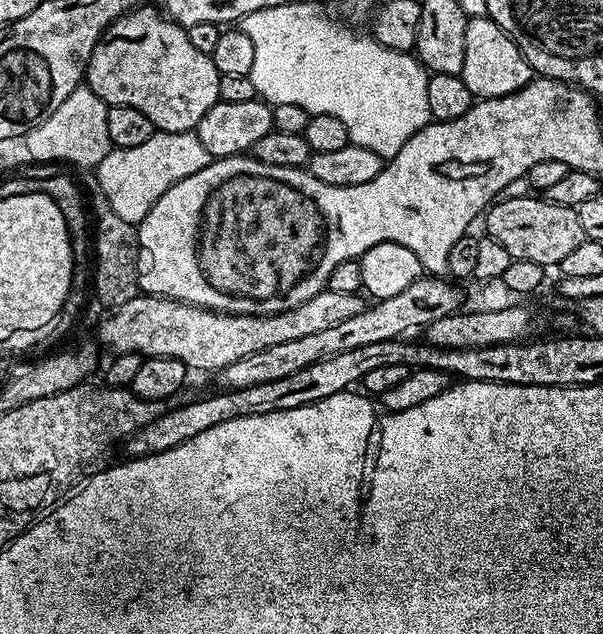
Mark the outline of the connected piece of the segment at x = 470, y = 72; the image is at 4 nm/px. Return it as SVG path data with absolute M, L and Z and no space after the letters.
M470 18L467 25L467 49L463 55L460 76L477 99L494 99L515 93L528 85L535 72L515 41L494 19Z

